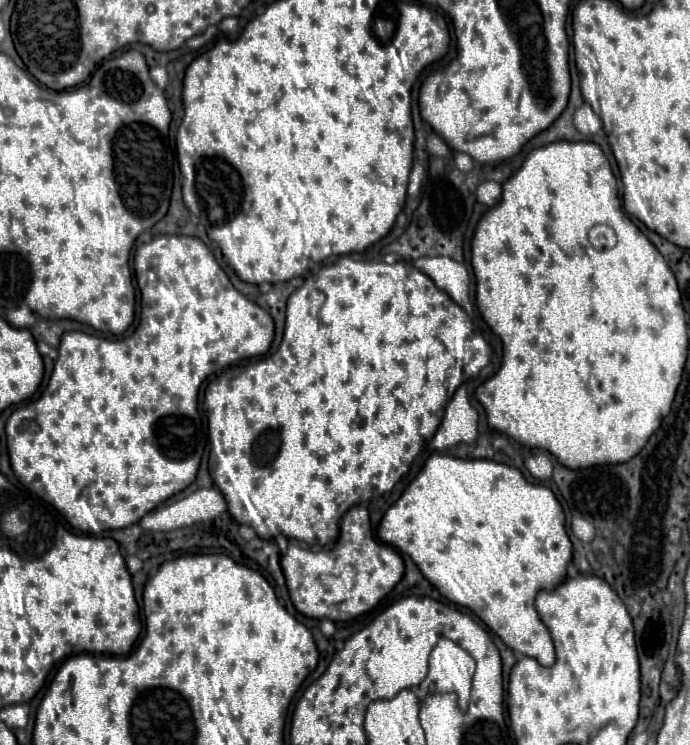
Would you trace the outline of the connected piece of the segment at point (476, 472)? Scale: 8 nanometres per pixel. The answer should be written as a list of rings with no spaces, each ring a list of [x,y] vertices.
[[[435,452],[429,456],[429,460],[425,462],[425,466],[421,468],[419,476],[405,488],[405,492],[401,494],[401,498],[383,514],[381,518],[381,524],[379,524],[379,530],[377,530],[377,536],[381,542],[385,544],[391,544],[395,548],[399,548],[401,552],[409,554],[413,558],[413,562],[417,564],[417,568],[421,570],[421,574],[451,602],[459,604],[459,606],[465,606],[469,608],[475,616],[479,616],[511,650],[515,650],[517,654],[523,654],[523,656],[531,656],[535,658],[541,666],[553,666],[555,662],[555,648],[553,648],[553,640],[551,640],[551,634],[549,630],[545,628],[545,624],[541,622],[537,610],[535,610],[535,596],[539,590],[551,590],[555,588],[557,584],[561,584],[565,580],[565,568],[567,564],[571,562],[571,556],[573,556],[573,546],[571,546],[571,540],[567,536],[567,530],[565,530],[565,514],[563,514],[563,508],[561,504],[557,502],[555,494],[543,486],[543,484],[531,484],[525,480],[525,476],[517,470],[517,468],[511,468],[507,464],[499,464],[499,462],[493,462],[493,460],[461,460],[461,458],[455,458],[455,456],[449,456],[449,454],[441,454],[441,452]]]

